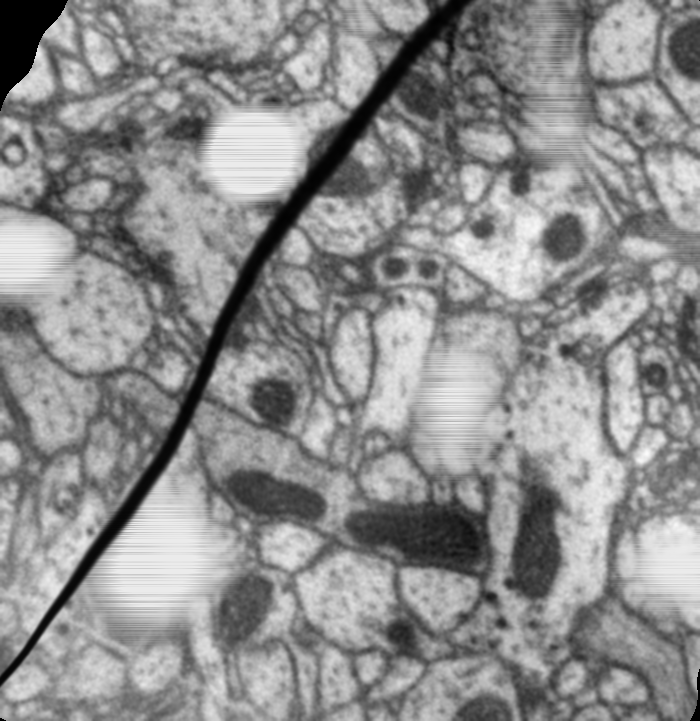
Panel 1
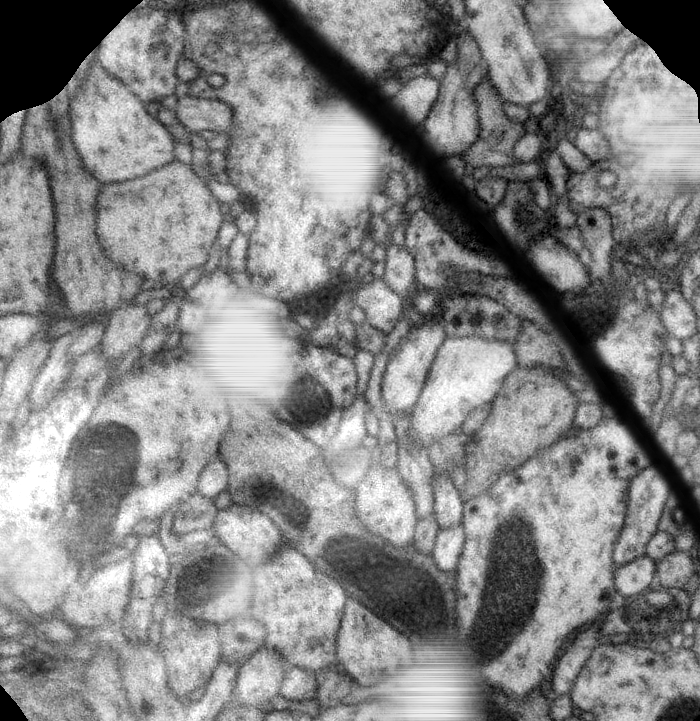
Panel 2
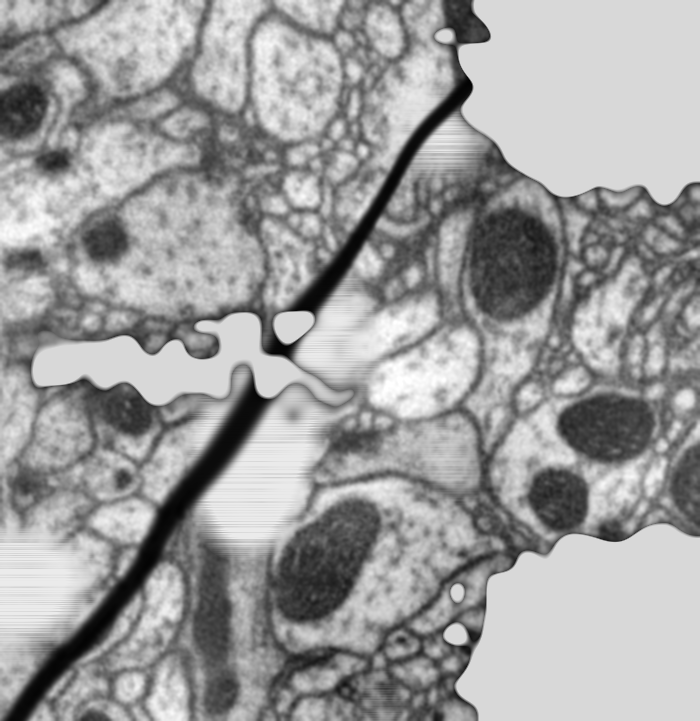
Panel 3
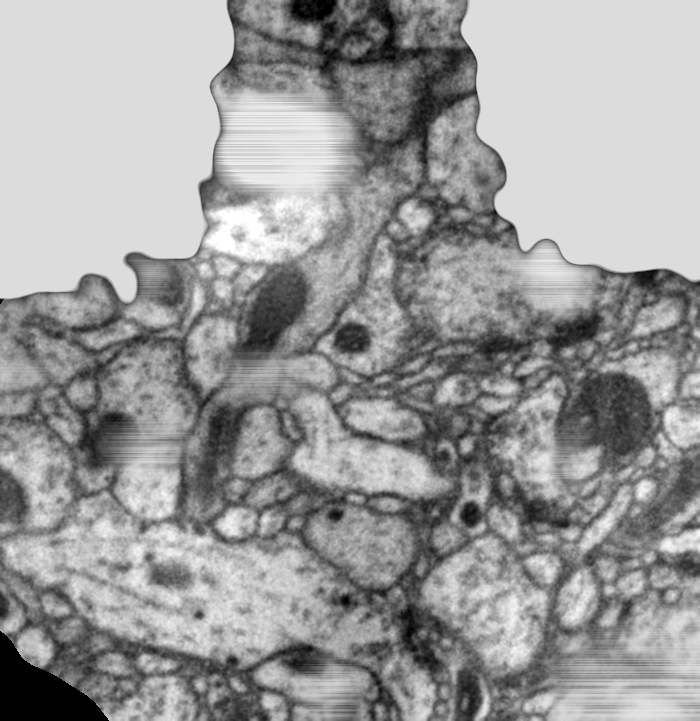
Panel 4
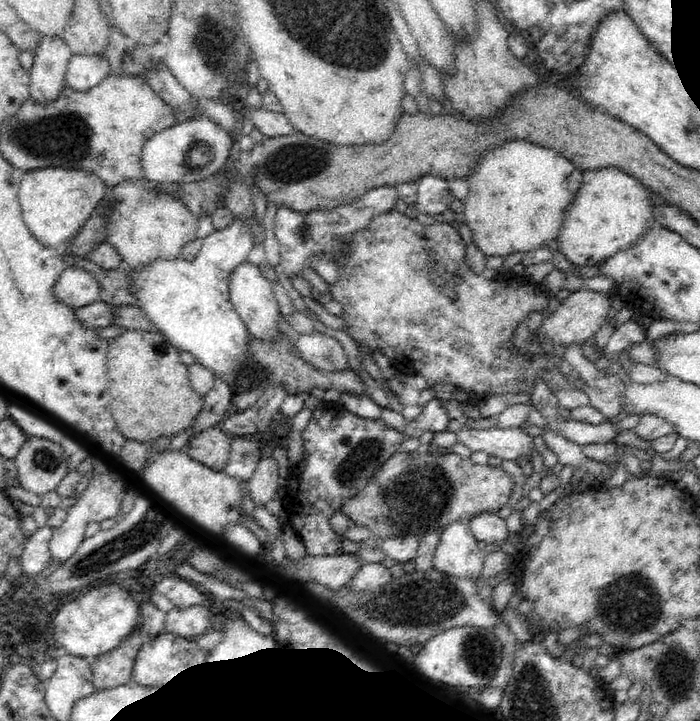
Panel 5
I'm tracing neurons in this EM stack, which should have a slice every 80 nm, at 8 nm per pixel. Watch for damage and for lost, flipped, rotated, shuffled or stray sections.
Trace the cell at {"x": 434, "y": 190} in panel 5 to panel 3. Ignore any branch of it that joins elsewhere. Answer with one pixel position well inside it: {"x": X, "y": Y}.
{"x": 303, "y": 189}

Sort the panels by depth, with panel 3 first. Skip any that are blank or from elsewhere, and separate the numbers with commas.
3, 2, 1, 4, 5

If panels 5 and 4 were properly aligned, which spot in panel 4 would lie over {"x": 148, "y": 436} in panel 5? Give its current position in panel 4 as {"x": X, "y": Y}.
{"x": 390, "y": 576}

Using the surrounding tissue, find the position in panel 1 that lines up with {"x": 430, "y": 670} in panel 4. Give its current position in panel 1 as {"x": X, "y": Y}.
{"x": 600, "y": 290}

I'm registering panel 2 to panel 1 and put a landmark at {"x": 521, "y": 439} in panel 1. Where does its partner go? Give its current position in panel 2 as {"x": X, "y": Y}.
{"x": 522, "y": 528}

